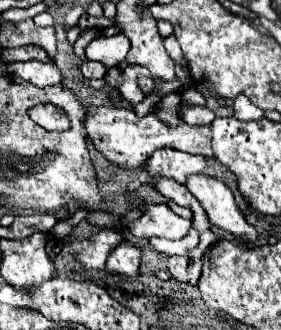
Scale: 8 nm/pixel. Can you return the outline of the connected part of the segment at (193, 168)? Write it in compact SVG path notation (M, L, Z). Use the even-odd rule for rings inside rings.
M176 149L156 151L146 163L146 173L152 179L174 179L182 185L188 181L188 177L204 173L204 169L206 169L206 157L182 153Z

